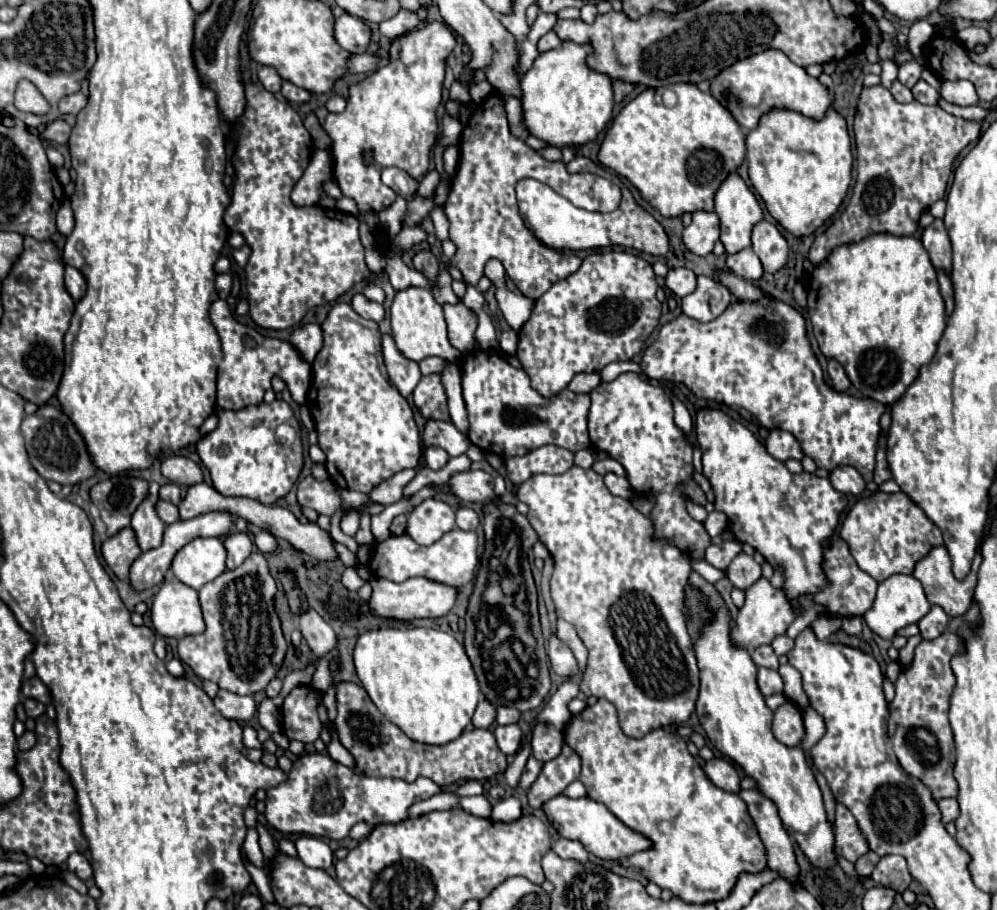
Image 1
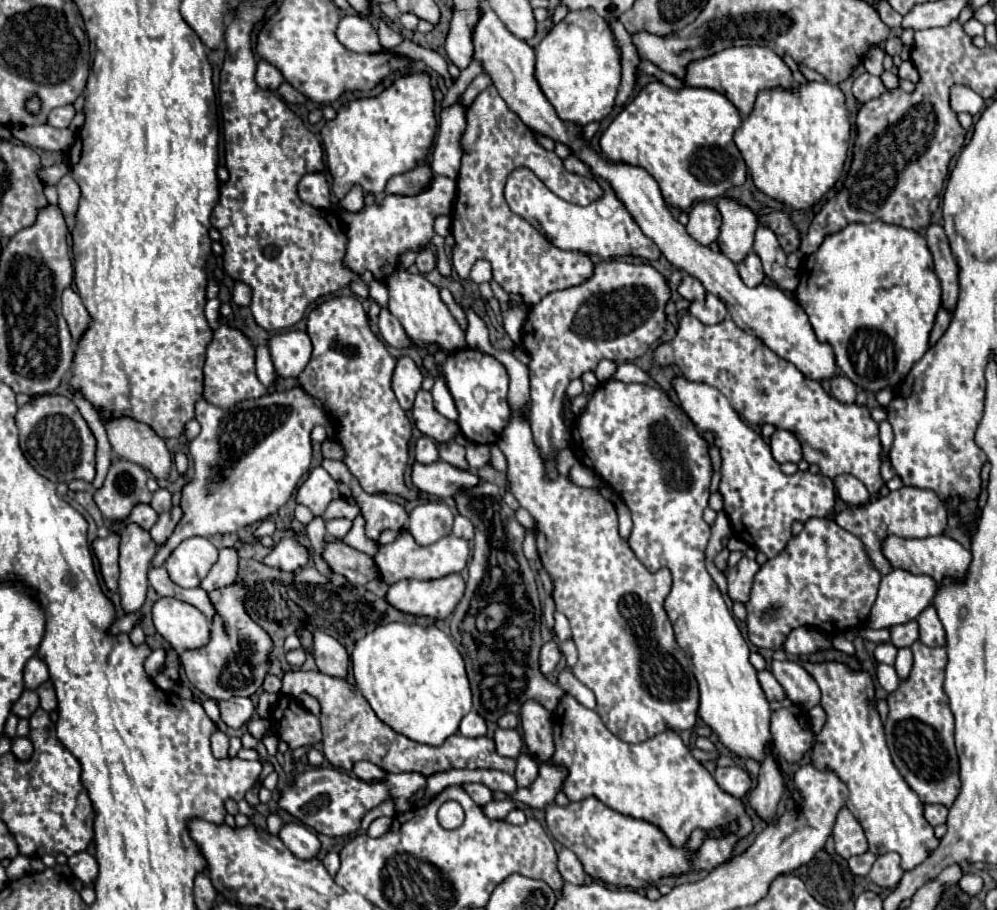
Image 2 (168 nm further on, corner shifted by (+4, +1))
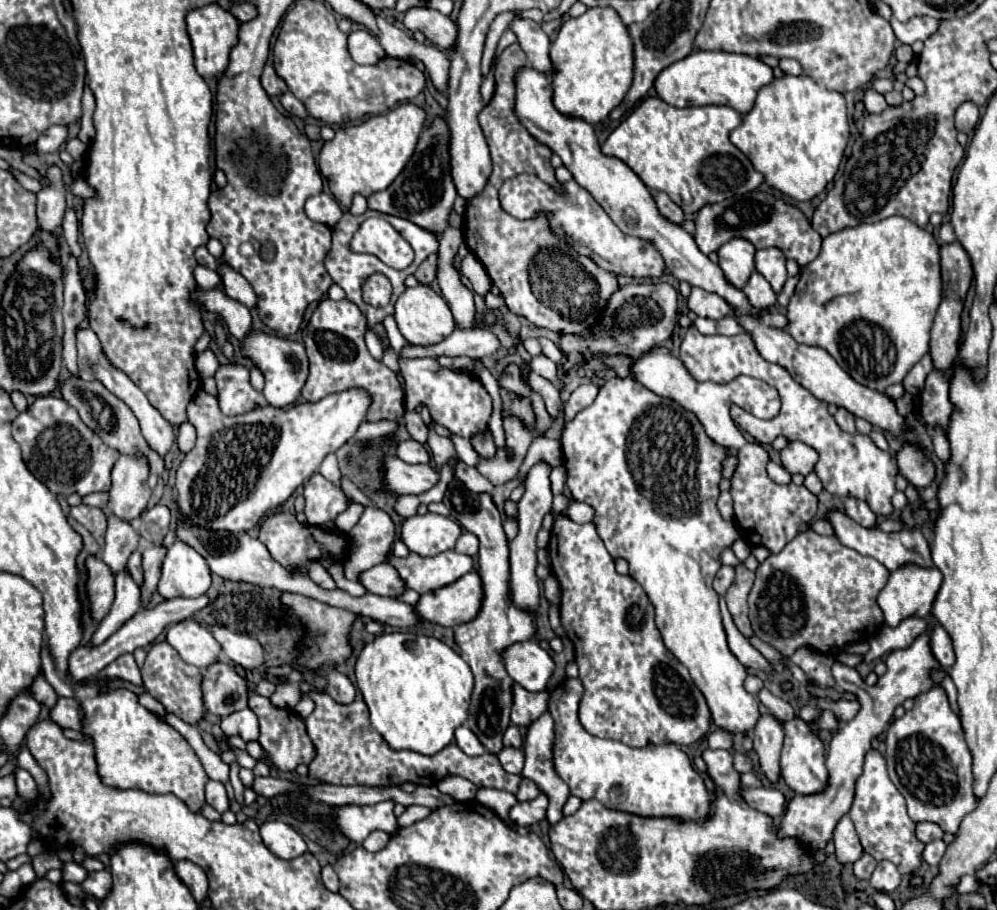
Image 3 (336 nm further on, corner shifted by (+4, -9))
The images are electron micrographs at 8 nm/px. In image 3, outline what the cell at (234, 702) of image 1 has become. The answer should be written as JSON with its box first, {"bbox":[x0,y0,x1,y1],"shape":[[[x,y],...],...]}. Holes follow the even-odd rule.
{"bbox":[222,709,258,743],"shape":[[[242,709],[222,719],[222,731],[228,737],[240,735],[248,743],[258,737],[258,719],[250,709]]]}

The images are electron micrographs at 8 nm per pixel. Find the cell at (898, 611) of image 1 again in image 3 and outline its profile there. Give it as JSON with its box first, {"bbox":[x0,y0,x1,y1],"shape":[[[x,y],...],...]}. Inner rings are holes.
{"bbox":[878,563,942,627],"shape":[[[910,563],[910,565],[904,565],[904,567],[892,571],[888,583],[884,585],[884,589],[878,595],[878,605],[884,613],[884,623],[890,627],[896,627],[906,617],[926,617],[932,609],[932,603],[936,599],[940,585],[942,585],[942,573],[936,567],[928,569],[928,567]]]}

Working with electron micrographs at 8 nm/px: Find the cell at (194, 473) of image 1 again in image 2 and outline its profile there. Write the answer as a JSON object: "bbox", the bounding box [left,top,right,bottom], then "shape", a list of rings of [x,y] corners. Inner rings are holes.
{"bbox":[106,417,172,479],"shape":[[[112,417],[106,421],[108,439],[118,457],[140,463],[156,479],[168,479],[172,467],[172,455],[164,441],[146,425],[130,417]]]}

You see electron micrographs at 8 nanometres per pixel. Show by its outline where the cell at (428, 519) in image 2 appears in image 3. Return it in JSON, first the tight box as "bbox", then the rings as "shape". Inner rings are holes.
{"bbox":[400,513,462,557],"shape":[[[426,513],[408,517],[404,521],[400,539],[412,553],[420,557],[434,557],[442,551],[454,549],[460,533],[462,529],[454,519],[436,513]]]}

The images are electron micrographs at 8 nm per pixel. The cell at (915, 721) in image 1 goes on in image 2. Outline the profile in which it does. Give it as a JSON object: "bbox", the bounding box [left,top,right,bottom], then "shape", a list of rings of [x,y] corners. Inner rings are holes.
{"bbox":[886,641,960,807],"shape":[[[916,641],[912,647],[914,665],[908,679],[902,679],[898,689],[888,695],[890,713],[886,719],[886,741],[892,753],[892,761],[896,769],[902,773],[906,783],[918,793],[922,803],[940,803],[950,807],[958,795],[960,779],[958,779],[958,757],[954,749],[954,717],[948,707],[948,697],[944,695],[944,667],[946,667],[946,649],[944,647],[928,647]]]}

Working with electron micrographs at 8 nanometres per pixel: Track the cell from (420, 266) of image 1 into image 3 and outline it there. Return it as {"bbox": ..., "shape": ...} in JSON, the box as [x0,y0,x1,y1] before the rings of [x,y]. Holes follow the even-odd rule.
{"bbox":[414,253,436,285],"shape":[[[434,253],[424,259],[424,263],[416,269],[414,277],[416,277],[422,285],[430,285],[430,283],[436,279],[436,255],[434,255]]]}

